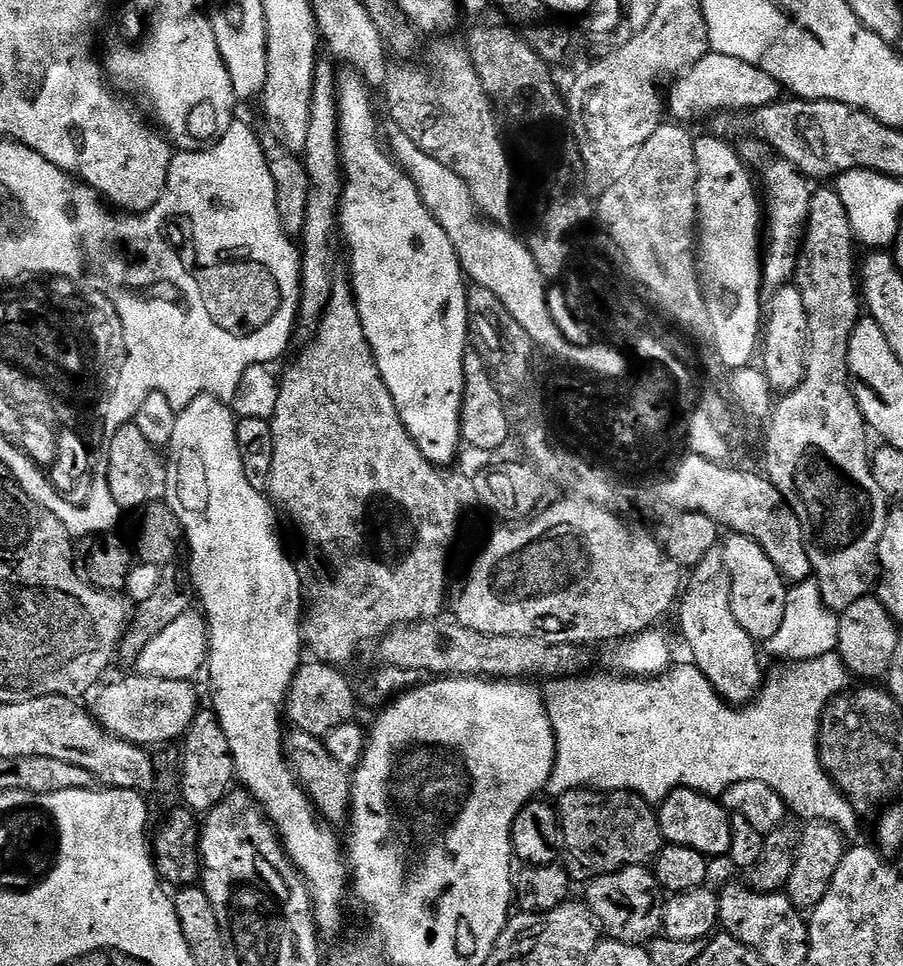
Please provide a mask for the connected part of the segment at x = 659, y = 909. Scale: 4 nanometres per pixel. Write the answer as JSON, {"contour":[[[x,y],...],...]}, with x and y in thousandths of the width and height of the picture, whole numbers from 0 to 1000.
{"contour":[[[708,894],[662,907],[650,912],[651,941],[660,949],[668,968],[674,973],[688,973],[694,977],[717,978],[732,968],[735,959],[736,924],[731,918],[725,902],[721,898]]]}

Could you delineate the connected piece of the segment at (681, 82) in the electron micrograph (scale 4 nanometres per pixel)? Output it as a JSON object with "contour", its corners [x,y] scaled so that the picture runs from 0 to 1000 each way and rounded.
{"contour":[[[785,53],[780,57],[769,69],[762,71],[755,80],[750,80],[741,90],[738,99],[738,112],[741,121],[750,127],[764,128],[766,124],[775,124],[786,118],[800,118],[802,114],[836,114],[846,112],[849,109],[860,107],[866,99],[866,92],[859,82],[848,77],[842,69],[833,68],[828,64],[823,64],[819,60],[812,60],[808,57],[795,56]]]}

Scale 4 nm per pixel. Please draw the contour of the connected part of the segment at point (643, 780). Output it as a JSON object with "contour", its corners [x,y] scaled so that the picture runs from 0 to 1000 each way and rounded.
{"contour":[[[922,674],[914,679],[897,681],[893,684],[879,683],[865,686],[865,692],[859,692],[856,696],[849,697],[842,717],[837,719],[836,725],[823,731],[812,731],[798,725],[791,714],[791,710],[777,698],[777,694],[771,690],[770,686],[761,686],[753,688],[750,686],[748,689],[741,690],[740,695],[732,696],[730,700],[721,702],[692,702],[687,698],[677,698],[678,700],[652,699],[650,702],[612,703],[608,707],[611,709],[607,713],[604,711],[600,716],[602,730],[607,732],[607,742],[616,761],[616,788],[607,806],[606,823],[609,822],[611,826],[619,826],[625,820],[630,820],[637,816],[663,816],[666,818],[704,820],[719,832],[729,834],[749,816],[766,816],[771,820],[780,820],[783,824],[797,826],[801,825],[805,816],[817,810],[848,810],[848,814],[853,814],[853,818],[860,820],[873,833],[873,840],[878,846],[880,844],[887,845],[887,850],[890,851],[914,849],[934,861],[936,866],[944,867],[944,864],[951,859],[952,853],[955,853],[953,846],[949,845],[946,834],[939,829],[938,824],[930,819],[926,808],[917,802],[917,796],[913,794],[913,789],[908,786],[908,744],[913,738],[913,733],[925,720],[929,720],[931,716],[936,715],[941,708],[941,697],[937,688],[931,685],[929,678]]]}

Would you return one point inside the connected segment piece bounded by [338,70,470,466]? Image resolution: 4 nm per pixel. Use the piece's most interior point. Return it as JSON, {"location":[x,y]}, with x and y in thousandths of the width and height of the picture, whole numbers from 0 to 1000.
{"location":[455,302]}

